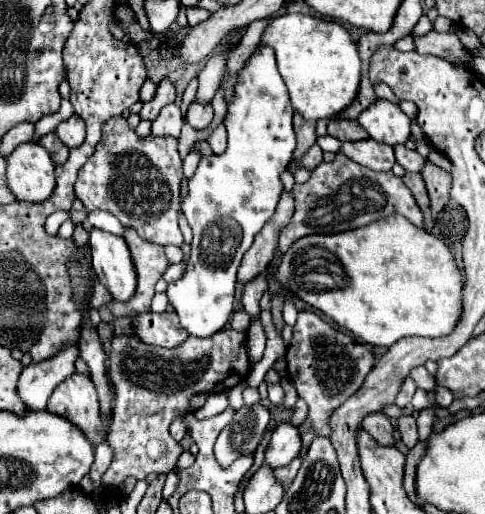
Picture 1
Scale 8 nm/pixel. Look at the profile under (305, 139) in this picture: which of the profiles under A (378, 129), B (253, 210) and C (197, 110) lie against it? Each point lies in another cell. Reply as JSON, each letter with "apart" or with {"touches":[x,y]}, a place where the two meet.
{"A":"apart","B":{"touches":[294,136]},"C":"apart"}

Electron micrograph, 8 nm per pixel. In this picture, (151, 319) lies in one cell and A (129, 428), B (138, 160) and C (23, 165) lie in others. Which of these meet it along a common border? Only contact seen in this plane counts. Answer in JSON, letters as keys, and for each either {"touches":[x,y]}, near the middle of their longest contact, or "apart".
{"A":{"touches":[160,346]},"B":"apart","C":"apart"}

